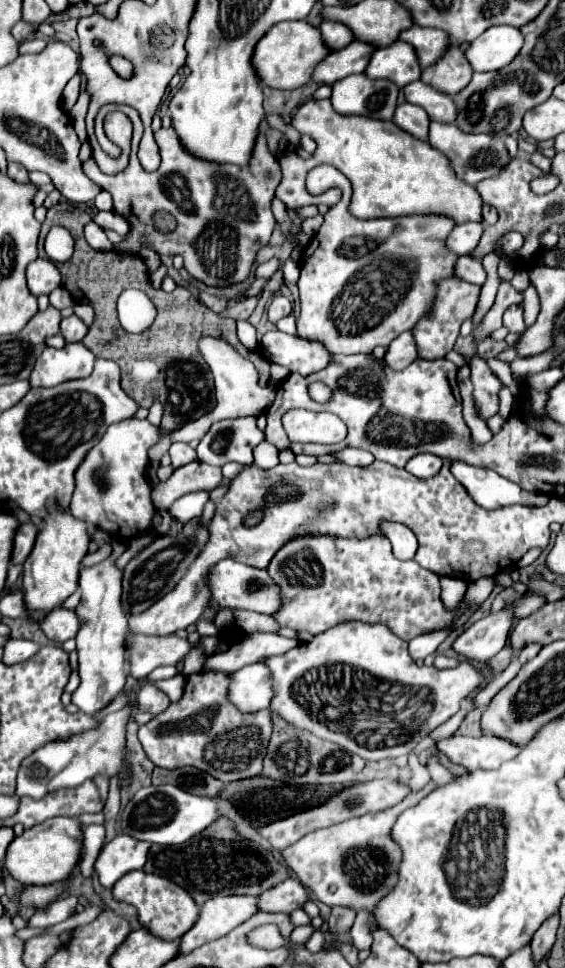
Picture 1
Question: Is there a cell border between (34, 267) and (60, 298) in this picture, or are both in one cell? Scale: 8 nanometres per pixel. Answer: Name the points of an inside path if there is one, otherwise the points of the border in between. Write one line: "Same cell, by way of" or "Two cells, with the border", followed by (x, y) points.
Two cells, with the border (49, 295), (49, 293), (53, 292), (53, 289), (56, 289), (57, 287), (61, 286)

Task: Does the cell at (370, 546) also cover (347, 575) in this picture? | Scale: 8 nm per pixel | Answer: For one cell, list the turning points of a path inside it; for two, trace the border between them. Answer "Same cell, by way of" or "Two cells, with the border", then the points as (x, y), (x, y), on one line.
Same cell, by way of (365, 563)

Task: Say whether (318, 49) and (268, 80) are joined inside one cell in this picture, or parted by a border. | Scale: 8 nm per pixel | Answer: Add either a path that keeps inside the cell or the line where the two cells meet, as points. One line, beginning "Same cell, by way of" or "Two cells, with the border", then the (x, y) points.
Same cell, by way of (270, 82)

